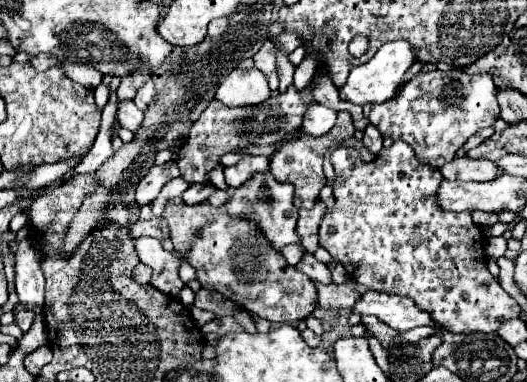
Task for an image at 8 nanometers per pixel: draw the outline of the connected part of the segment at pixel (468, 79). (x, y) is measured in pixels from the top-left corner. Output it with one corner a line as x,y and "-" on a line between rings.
463,70
451,72
427,72
417,74
399,96
373,106
369,122
381,132
383,138
403,140
413,150
419,162
441,168
455,158
455,152
481,128
493,126
499,118
499,104
495,98
497,90
487,74
467,74

